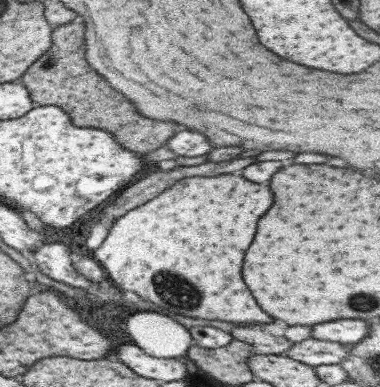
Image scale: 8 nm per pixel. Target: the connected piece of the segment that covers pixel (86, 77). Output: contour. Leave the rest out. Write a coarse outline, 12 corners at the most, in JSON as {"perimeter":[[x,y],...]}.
{"perimeter":[[82,24],[17,80],[35,106],[108,130],[140,156],[180,126],[136,114],[84,62]]}

